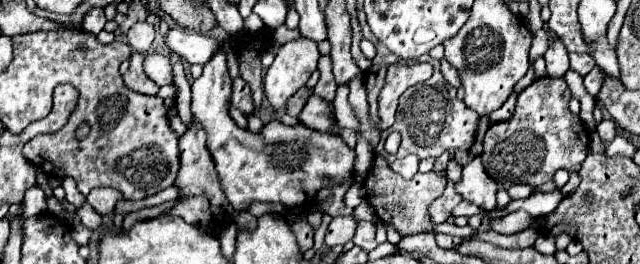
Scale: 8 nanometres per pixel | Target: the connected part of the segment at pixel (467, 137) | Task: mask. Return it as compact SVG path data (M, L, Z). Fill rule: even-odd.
M424 54L422 58L423 62L429 62L435 68L435 72L427 82L415 84L407 92L401 94L397 120L395 120L391 130L383 132L381 142L375 148L375 152L387 160L405 158L407 154L415 154L415 156L419 156L419 160L437 158L447 148L457 148L457 150L469 152L469 148L475 142L475 130L477 130L481 116L477 112L471 112L471 108L467 108L461 100L457 100L457 90L445 82L445 78L439 70L439 60L431 60L429 54ZM391 132L401 134L401 146L399 146L399 152L395 156L387 154L383 148L383 142Z

